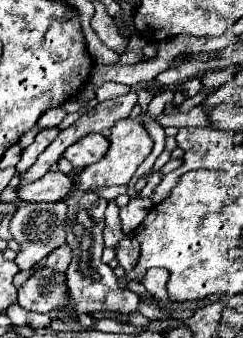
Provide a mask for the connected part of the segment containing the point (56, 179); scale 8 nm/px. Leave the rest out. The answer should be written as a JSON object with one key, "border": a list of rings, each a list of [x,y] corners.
{"border":[[[48,171],[42,179],[20,189],[22,201],[60,201],[72,191],[72,181],[60,171]]]}

